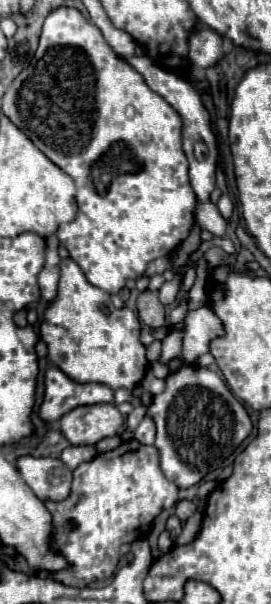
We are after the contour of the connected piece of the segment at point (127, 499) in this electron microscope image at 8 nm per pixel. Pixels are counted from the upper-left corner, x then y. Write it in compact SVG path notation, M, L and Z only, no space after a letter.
M131 440L81 464L73 470L71 492L65 500L43 500L53 518L51 546L69 564L59 572L51 572L51 578L79 588L111 578L119 564L119 548L147 536L155 516L165 508L173 508L177 500L179 488L163 476L155 446L141 446Z

